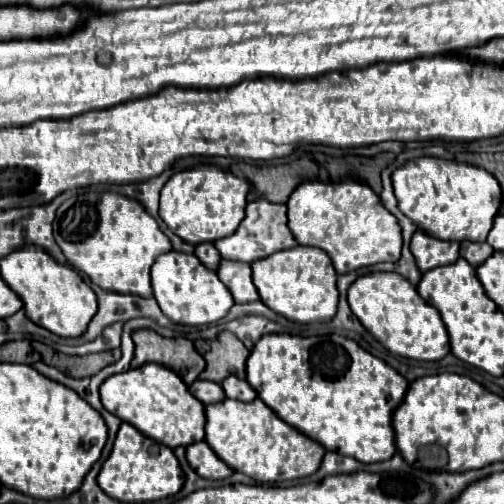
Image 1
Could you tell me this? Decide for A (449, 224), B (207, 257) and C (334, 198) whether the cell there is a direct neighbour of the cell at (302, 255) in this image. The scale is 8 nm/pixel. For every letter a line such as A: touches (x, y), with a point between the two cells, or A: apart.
A: apart
B: apart
C: touches (325, 253)

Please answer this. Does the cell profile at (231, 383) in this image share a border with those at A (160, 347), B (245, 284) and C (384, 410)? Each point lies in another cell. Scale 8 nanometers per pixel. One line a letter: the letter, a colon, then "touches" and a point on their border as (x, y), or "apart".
A: apart
B: apart
C: touches (252, 387)

